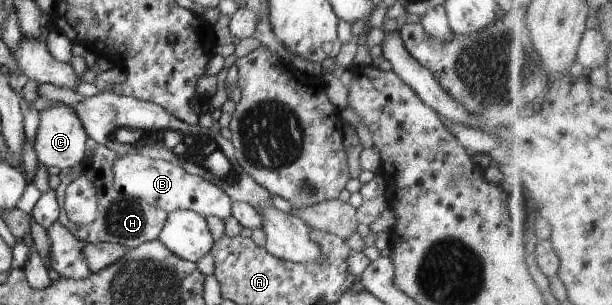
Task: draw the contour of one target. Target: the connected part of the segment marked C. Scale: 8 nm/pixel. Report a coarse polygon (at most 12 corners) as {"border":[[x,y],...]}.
{"border":[[70,105],[39,112],[39,163],[64,170],[85,157],[88,139]]}

